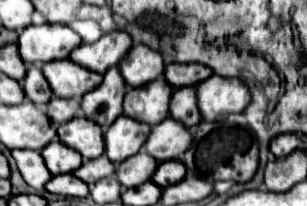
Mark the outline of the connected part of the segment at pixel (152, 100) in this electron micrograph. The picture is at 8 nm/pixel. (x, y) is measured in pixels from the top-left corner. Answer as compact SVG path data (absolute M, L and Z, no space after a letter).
M158 77L138 89L130 89L124 97L124 115L146 125L156 125L168 117L168 103L172 97L172 87Z

